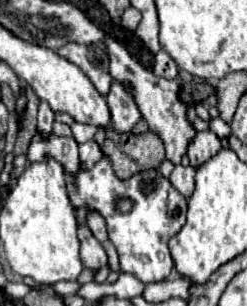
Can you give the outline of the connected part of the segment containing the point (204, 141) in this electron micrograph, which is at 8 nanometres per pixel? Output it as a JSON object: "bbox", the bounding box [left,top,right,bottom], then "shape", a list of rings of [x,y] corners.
{"bbox":[187,131,221,167],"shape":[[[199,131],[195,135],[195,141],[191,141],[191,145],[187,147],[189,163],[193,167],[199,167],[207,159],[211,159],[219,149],[221,149],[221,143],[219,143],[219,139],[217,139],[215,133],[211,133],[211,131]]]}

